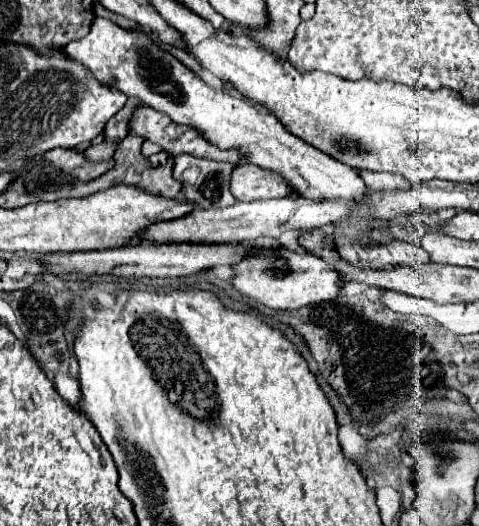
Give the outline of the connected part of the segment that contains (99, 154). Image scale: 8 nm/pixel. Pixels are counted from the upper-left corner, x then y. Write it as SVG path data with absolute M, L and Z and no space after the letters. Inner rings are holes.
M103 141L103 143L99 143L99 145L89 147L89 149L85 151L85 155L87 155L87 159L91 159L91 161L109 161L109 159L113 157L115 149L117 149L115 143L111 145L109 141Z

